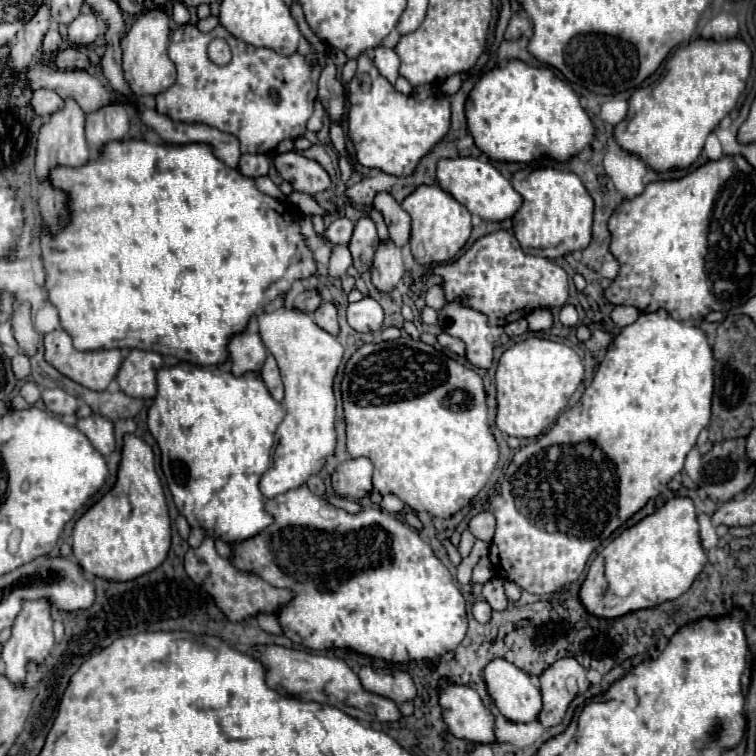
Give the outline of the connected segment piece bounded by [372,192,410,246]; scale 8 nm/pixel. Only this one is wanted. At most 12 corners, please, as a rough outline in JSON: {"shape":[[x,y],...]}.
{"shape":[[388,192],[372,208],[382,212],[392,242],[410,238],[410,216]]}

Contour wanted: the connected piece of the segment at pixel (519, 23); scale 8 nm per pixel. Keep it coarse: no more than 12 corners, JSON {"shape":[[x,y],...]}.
{"shape":[[512,14],[504,40],[518,40],[530,28],[528,16]]}

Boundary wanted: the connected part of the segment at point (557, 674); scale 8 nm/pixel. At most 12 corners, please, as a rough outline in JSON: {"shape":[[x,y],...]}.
{"shape":[[574,658],[544,670],[544,728],[560,724],[570,702],[590,686]]}

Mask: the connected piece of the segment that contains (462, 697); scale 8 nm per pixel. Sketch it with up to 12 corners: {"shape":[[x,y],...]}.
{"shape":[[440,682],[448,730],[494,744],[496,716],[468,686]]}

